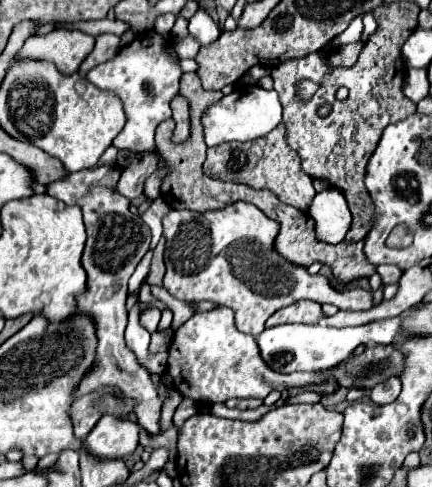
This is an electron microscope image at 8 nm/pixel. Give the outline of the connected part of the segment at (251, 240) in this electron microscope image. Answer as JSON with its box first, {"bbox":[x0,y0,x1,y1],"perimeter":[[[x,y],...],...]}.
{"bbox":[163,203,375,337],"perimeter":[[[233,203],[219,211],[205,211],[205,213],[193,213],[193,211],[169,211],[163,219],[163,235],[167,239],[165,249],[165,265],[167,273],[163,279],[163,287],[181,301],[211,301],[215,305],[223,305],[233,309],[235,313],[235,327],[247,335],[257,337],[263,331],[265,321],[281,307],[293,305],[301,299],[309,299],[315,303],[331,303],[345,311],[367,311],[375,305],[373,293],[365,291],[361,287],[349,289],[349,291],[337,291],[331,287],[329,279],[321,273],[311,275],[305,267],[297,267],[295,263],[289,263],[287,259],[281,259],[277,255],[273,243],[277,237],[277,223],[265,213],[261,213],[251,203]]]}

